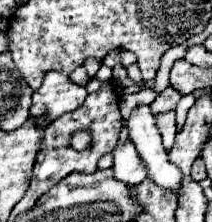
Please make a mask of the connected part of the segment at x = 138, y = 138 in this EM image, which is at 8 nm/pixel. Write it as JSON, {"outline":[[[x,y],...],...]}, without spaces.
{"outline":[[[149,106],[137,108],[127,120],[129,140],[135,144],[137,154],[147,170],[147,178],[157,186],[179,194],[181,190],[181,170],[169,162],[167,150],[161,144],[161,134],[155,126]]]}

